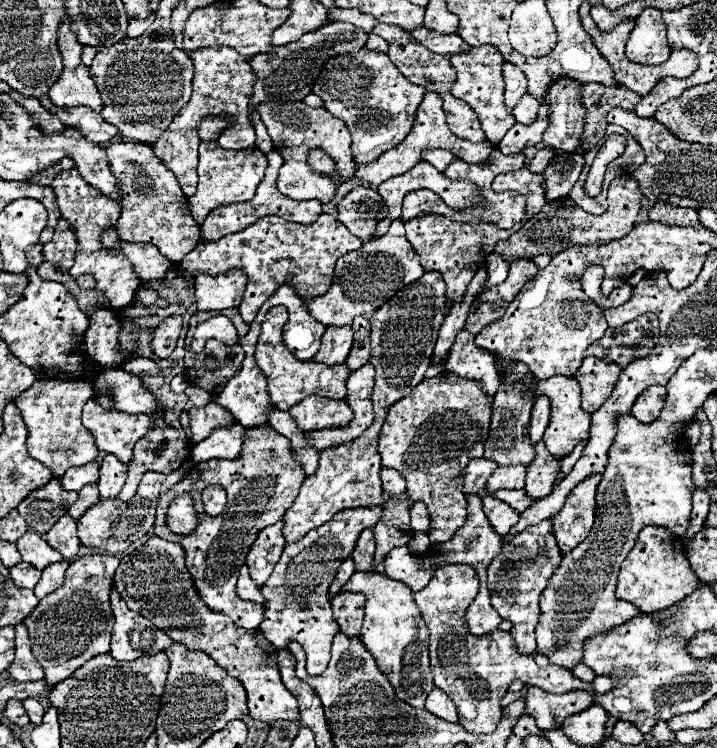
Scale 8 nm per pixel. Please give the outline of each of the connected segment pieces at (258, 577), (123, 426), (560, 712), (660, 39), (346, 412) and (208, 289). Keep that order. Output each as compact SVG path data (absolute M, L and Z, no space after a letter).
M283 520L259 530L255 544L251 546L251 550L247 554L249 574L251 574L253 582L259 586L263 586L267 582L269 574L273 572L273 568L279 562L281 552L285 548L285 538L283 538L281 530L283 530Z
M91 398L83 408L83 426L93 434L99 450L129 462L135 442L151 430L151 416L107 410L97 398Z
M529 686L525 704L527 704L525 714L533 716L537 720L539 728L551 730L551 728L559 728L567 716L589 708L593 704L593 696L591 696L591 692L585 692L585 690L549 694L541 688Z
M645 8L637 20L635 28L627 40L625 54L631 62L639 64L661 64L669 58L671 48L665 38L665 22L657 8Z
M307 396L299 404L291 406L289 414L303 432L345 426L351 420L351 408L343 400L327 400L323 396Z
M227 272L219 276L199 274L195 278L195 296L199 310L237 308L245 292L247 276L243 272Z

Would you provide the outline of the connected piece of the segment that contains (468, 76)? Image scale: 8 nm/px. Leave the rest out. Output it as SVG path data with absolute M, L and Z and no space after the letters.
M483 44L483 46L471 48L471 50L461 52L461 54L453 54L451 64L457 70L457 82L451 88L451 92L457 98L465 100L475 110L487 140L489 142L501 142L505 132L515 124L513 114L509 114L505 110L505 104L503 104L503 88L505 88L503 64L505 64L505 60L503 60L501 52L493 44Z

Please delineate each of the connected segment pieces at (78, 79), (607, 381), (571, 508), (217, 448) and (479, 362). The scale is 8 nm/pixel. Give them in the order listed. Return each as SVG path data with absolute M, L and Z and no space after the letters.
M69 20L59 28L59 50L63 54L63 74L51 86L49 98L55 106L91 106L97 114L101 112L101 96L95 88L89 68L81 62L81 50L77 36L69 30Z
M587 356L583 358L581 368L575 374L575 380L579 382L583 390L583 410L593 414L603 406L603 402L611 396L617 378L621 374L621 366L615 362L603 362L601 358Z
M601 476L583 480L569 496L563 512L553 516L553 534L563 554L581 544L595 522L595 492Z
M233 422L227 428L215 428L215 432L211 432L211 436L207 436L205 440L201 440L199 444L193 446L193 450L191 450L193 462L205 462L211 458L237 460L237 456L241 454L241 448L243 448L245 430L247 428L239 426L239 422Z
M461 330L455 338L455 344L451 346L451 352L447 354L445 370L453 372L461 378L469 378L483 384L483 390L487 392L487 398L491 398L499 388L499 376L495 370L493 356L475 346L473 334L467 330Z

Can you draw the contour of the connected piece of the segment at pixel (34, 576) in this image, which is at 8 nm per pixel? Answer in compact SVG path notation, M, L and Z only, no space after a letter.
M21 562L11 568L11 578L13 578L15 586L19 586L19 588L35 588L35 584L41 578L41 570L35 570L29 564Z

